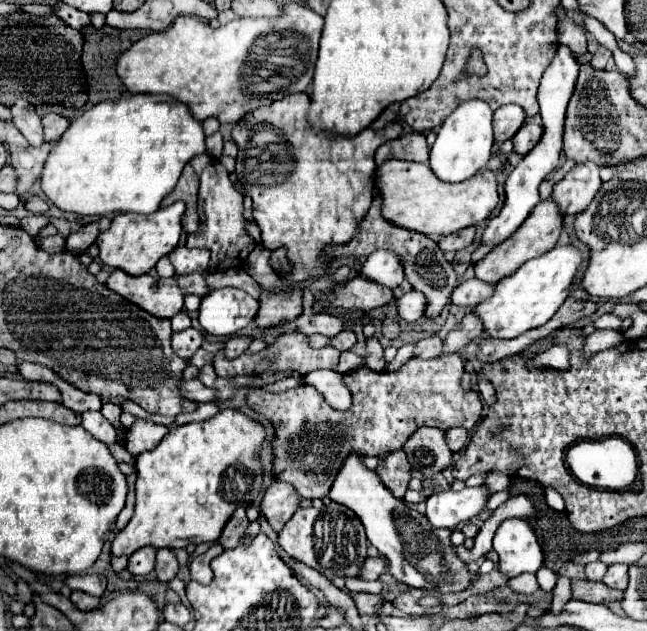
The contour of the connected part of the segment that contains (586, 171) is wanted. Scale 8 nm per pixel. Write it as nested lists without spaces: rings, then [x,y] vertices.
[[[593,161],[579,163],[555,185],[553,201],[565,215],[577,215],[593,201],[599,187],[599,165]]]

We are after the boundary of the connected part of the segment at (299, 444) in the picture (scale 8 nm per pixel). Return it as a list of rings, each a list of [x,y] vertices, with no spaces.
[[[459,354],[441,355],[427,361],[423,361],[421,357],[411,357],[401,369],[393,373],[375,373],[369,367],[347,373],[345,381],[353,395],[353,405],[347,411],[331,409],[313,387],[303,383],[283,393],[267,393],[263,389],[253,389],[247,395],[247,403],[255,411],[263,413],[275,425],[273,447],[277,459],[273,463],[273,473],[277,475],[277,479],[291,483],[305,499],[321,499],[329,493],[333,477],[337,475],[337,469],[341,467],[345,453],[359,451],[361,455],[387,457],[389,453],[403,449],[407,439],[421,427],[437,427],[443,431],[451,427],[465,427],[465,429],[477,427],[483,405],[473,389],[463,389],[461,386],[464,372],[464,363]]]

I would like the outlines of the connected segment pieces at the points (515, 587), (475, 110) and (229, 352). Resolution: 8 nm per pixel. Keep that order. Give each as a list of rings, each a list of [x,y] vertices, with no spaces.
[[[523,573],[519,577],[513,577],[513,579],[507,579],[505,583],[505,589],[513,591],[513,593],[521,593],[521,595],[531,595],[539,589],[537,585],[537,579],[535,575],[529,575],[529,573]]]
[[[481,99],[463,101],[441,125],[435,145],[431,147],[429,167],[433,173],[447,181],[459,183],[473,177],[479,169],[483,169],[491,157],[493,147],[493,109]]]
[[[231,337],[227,343],[225,343],[225,355],[227,357],[239,357],[241,353],[247,351],[247,347],[251,345],[251,337]]]

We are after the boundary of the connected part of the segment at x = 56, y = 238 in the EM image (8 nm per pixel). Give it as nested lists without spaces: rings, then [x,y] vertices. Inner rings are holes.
[[[61,233],[53,235],[53,237],[45,237],[45,239],[37,239],[39,247],[47,253],[61,253],[65,251],[65,237]]]

